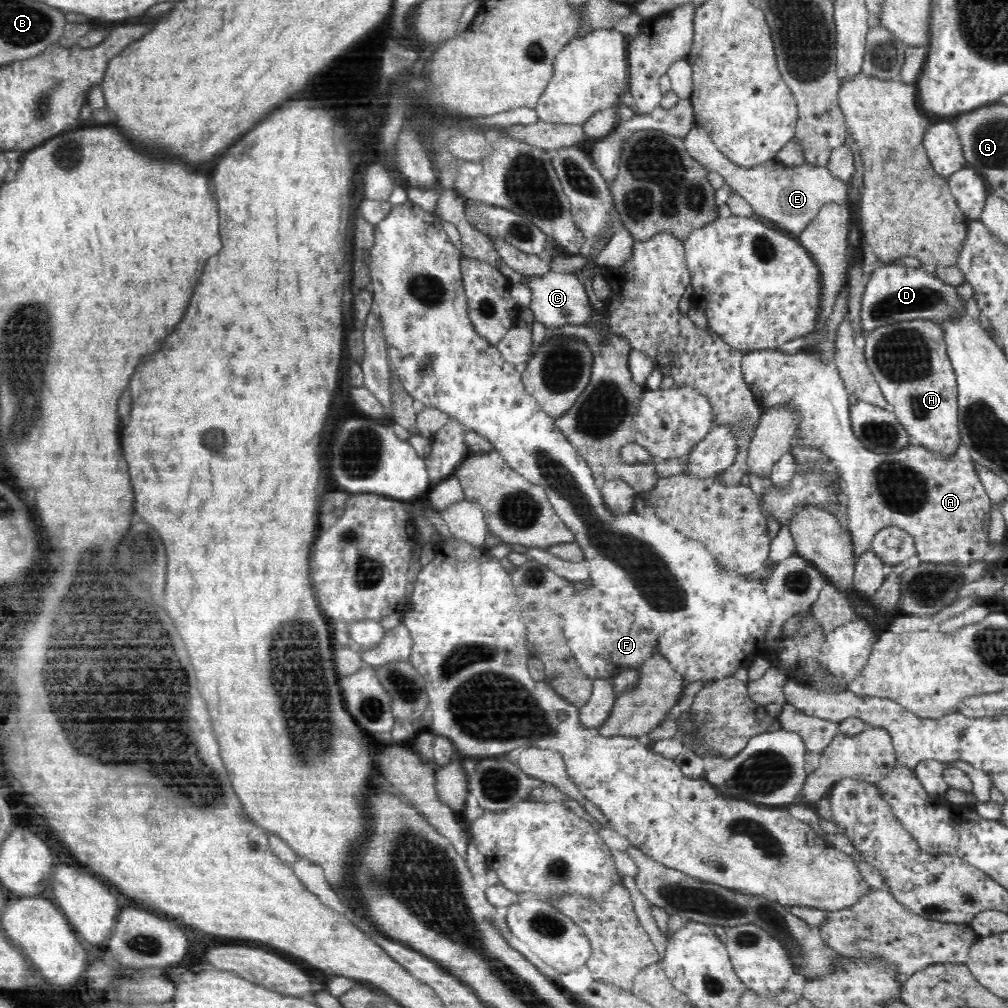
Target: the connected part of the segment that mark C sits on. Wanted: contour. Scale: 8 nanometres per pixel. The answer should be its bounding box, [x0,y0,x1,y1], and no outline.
[498,260,594,329]

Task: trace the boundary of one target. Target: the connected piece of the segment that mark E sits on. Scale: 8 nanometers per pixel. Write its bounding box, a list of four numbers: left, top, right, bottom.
[685,126,848,237]

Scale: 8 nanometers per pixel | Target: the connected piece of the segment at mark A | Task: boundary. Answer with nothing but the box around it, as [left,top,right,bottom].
[742,349,1004,566]

